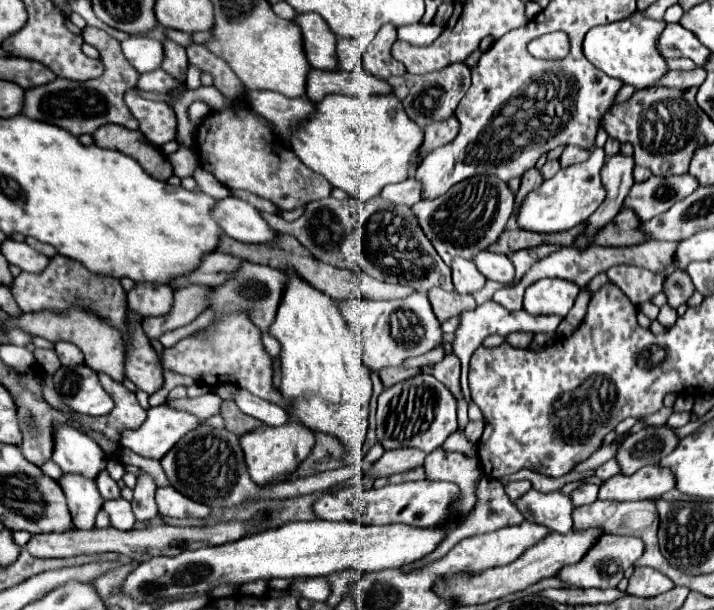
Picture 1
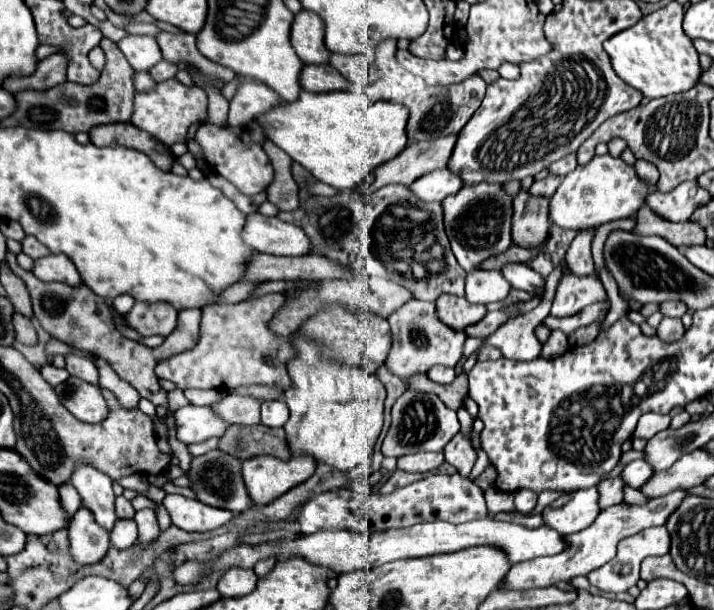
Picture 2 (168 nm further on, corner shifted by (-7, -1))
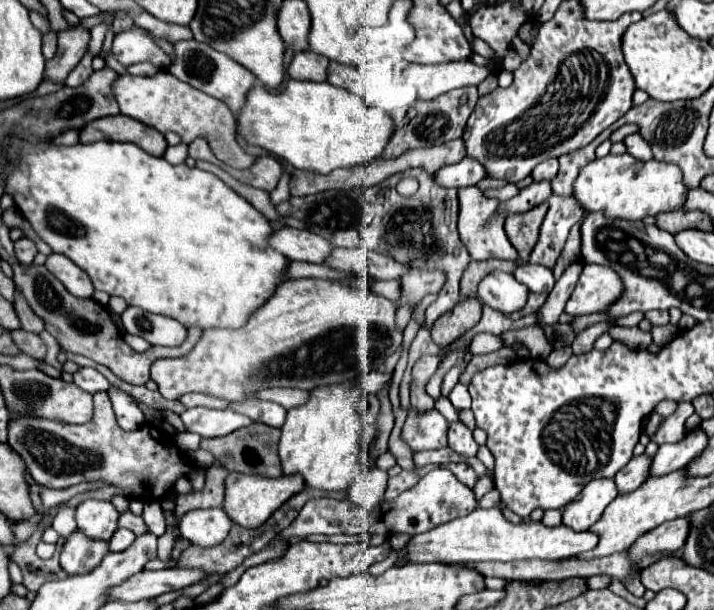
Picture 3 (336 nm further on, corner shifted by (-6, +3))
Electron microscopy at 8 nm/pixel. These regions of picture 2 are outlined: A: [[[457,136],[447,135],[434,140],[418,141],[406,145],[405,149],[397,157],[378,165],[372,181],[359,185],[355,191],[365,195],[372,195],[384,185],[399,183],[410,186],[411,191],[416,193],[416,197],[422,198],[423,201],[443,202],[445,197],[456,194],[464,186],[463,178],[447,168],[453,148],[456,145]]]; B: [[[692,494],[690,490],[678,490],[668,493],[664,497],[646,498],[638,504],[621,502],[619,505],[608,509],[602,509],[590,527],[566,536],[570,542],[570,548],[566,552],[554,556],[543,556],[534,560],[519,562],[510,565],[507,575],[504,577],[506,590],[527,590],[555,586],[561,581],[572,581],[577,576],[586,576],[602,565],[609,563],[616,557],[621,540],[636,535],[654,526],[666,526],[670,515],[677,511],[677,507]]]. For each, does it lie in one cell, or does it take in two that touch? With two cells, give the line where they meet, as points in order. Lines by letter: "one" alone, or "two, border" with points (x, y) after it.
A: two, border (446, 168), (443, 167), (426, 172), (409, 185)
B: one

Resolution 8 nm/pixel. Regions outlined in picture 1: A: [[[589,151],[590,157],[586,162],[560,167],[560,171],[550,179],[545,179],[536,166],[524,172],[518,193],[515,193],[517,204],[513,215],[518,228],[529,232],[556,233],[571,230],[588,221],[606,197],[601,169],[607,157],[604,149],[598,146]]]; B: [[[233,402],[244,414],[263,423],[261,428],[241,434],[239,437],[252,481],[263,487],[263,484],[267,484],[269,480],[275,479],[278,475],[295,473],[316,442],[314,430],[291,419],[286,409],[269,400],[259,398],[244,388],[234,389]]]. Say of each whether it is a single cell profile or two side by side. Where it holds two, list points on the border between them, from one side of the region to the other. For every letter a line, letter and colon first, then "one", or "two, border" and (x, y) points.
A: two, border (544, 179), (528, 191), (518, 202)
B: two, border (291, 420), (280, 425), (263, 424)

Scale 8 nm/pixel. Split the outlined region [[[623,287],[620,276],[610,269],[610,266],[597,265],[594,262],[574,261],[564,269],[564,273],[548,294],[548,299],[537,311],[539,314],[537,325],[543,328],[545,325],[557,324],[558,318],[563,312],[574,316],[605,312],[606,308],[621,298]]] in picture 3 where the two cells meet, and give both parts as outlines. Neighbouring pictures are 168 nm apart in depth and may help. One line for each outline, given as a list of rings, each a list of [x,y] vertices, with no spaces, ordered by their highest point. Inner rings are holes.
[[[574,261],[568,264],[564,269],[564,273],[554,284],[554,288],[548,294],[548,299],[537,311],[539,314],[539,321],[537,325],[541,328],[545,325],[557,324],[561,313],[564,312],[566,303],[573,293],[575,285],[578,283],[580,274],[584,268],[585,262]]]
[[[585,263],[564,312],[574,316],[605,312],[621,298],[623,287],[620,276],[610,266]]]

